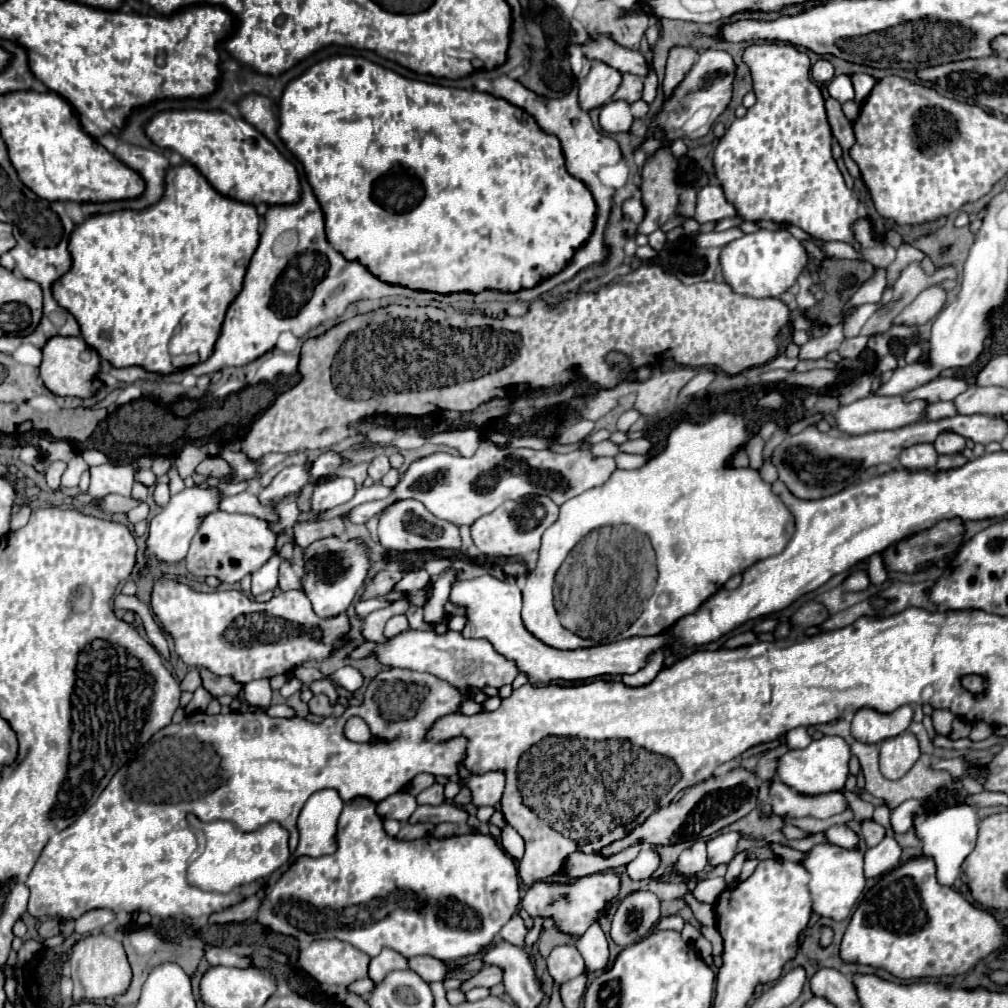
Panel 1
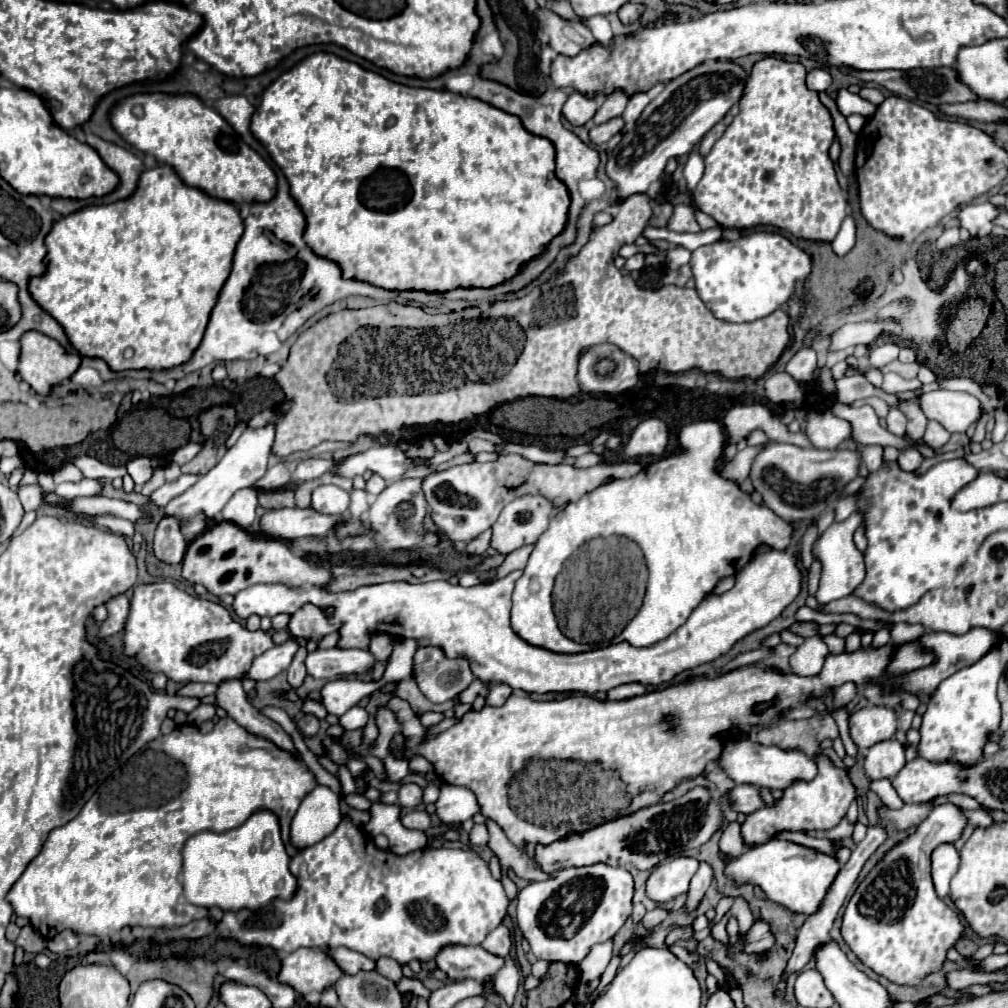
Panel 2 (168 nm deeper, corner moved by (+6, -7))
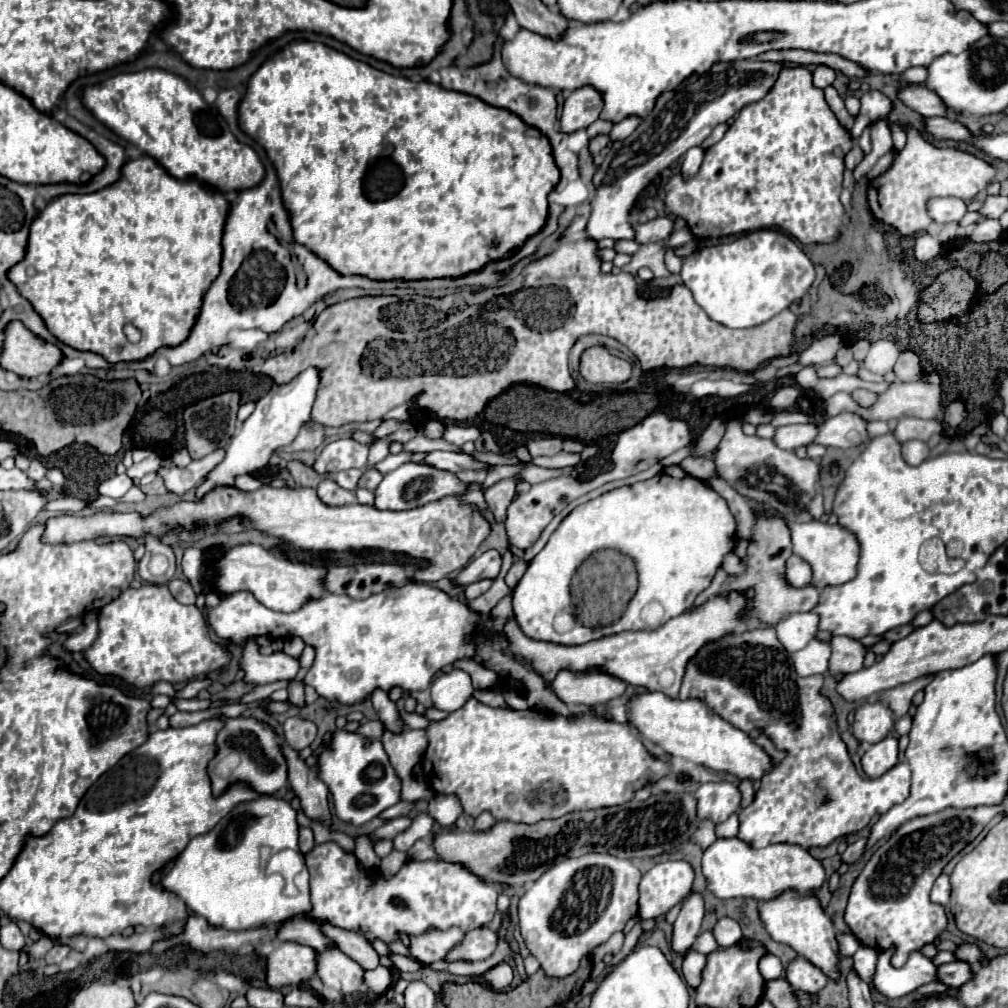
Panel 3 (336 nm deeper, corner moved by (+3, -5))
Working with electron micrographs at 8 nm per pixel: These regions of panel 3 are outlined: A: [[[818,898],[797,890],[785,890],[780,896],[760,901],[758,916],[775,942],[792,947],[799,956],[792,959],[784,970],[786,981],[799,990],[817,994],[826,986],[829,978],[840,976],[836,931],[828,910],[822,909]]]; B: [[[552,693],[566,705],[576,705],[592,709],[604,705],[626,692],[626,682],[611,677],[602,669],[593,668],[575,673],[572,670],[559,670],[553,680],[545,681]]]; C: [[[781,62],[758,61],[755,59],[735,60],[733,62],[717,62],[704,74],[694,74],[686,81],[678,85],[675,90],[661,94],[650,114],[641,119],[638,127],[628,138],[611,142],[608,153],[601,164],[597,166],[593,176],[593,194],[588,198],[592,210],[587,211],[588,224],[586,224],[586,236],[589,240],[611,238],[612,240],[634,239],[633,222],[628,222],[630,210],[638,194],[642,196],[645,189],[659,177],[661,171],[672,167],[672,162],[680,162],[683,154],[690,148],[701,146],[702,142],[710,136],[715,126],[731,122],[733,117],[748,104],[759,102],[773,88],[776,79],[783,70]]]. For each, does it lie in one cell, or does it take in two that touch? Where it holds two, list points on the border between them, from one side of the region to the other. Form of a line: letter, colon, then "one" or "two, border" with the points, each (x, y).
A: two, border (799, 955), (811, 961), (829, 977)
B: one
C: one

